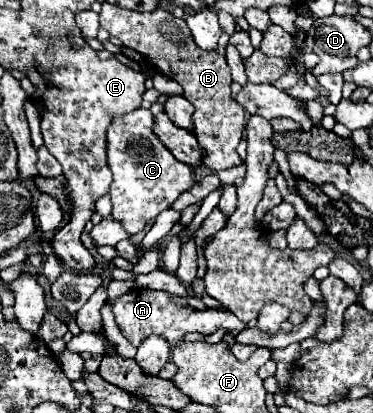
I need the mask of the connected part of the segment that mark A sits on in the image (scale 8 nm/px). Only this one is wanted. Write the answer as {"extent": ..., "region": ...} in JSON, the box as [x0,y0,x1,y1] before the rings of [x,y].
{"extent":[109,288,247,346],"region":[[[133,288],[131,292],[127,292],[121,298],[109,300],[111,310],[115,314],[115,322],[121,330],[121,334],[133,344],[139,346],[145,338],[149,338],[151,334],[163,336],[171,346],[175,346],[177,342],[183,340],[183,336],[187,332],[199,332],[203,336],[213,334],[217,330],[223,330],[225,334],[233,334],[237,336],[239,332],[243,332],[247,328],[245,322],[241,322],[237,316],[233,316],[227,310],[219,310],[219,308],[205,308],[205,310],[193,310],[193,308],[185,308],[179,304],[171,302],[171,294],[167,292],[157,292],[157,290],[143,290],[143,288]]]}

